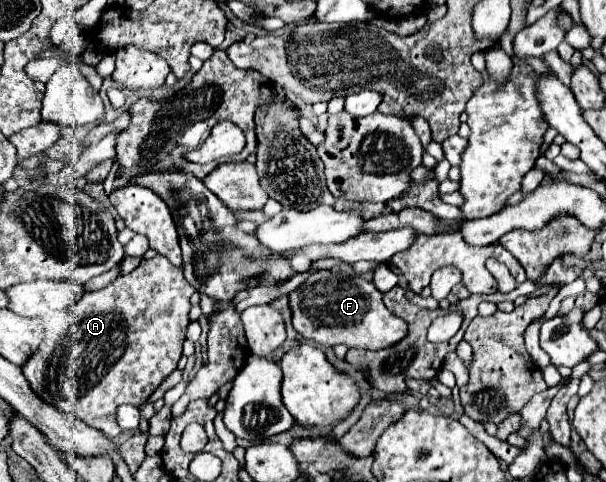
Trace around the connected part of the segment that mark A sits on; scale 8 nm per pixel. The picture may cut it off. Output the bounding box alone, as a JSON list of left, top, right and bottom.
[22,256,196,438]

